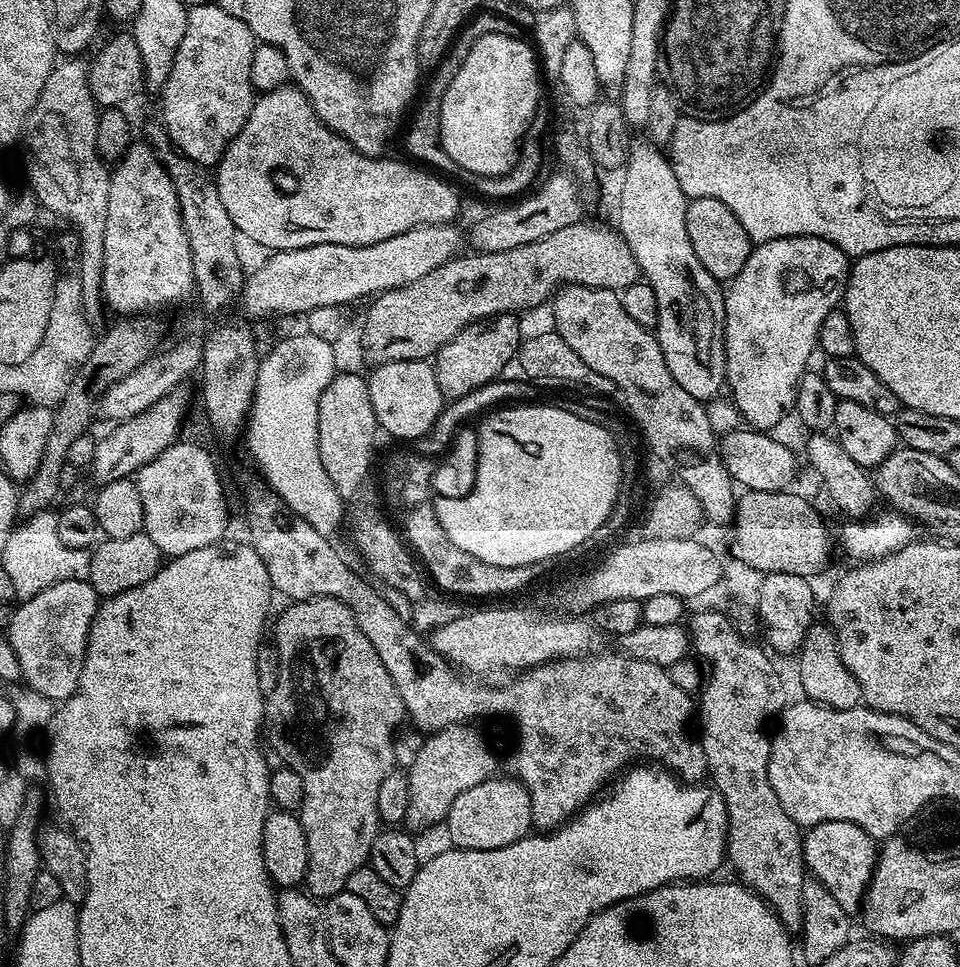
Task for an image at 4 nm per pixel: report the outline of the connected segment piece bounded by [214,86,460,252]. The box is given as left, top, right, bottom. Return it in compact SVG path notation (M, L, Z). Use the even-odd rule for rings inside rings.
M285 86L253 99L250 118L224 149L220 163L215 165L214 179L237 233L272 252L319 244L368 246L423 224L450 224L457 219L460 196L446 181L407 159L384 159L383 155L362 154L343 140L318 118L301 88Z

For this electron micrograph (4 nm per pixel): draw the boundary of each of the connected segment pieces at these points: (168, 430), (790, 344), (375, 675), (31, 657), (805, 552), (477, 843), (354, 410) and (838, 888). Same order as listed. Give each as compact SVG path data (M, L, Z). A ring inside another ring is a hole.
M184 390L171 392L166 398L154 402L148 410L142 410L129 420L119 421L109 436L100 436L96 442L94 458L90 465L90 473L97 485L109 484L136 474L149 460L162 454L164 450L176 443L180 435L180 427L184 424L184 415L188 412L188 396Z
M787 236L777 240L768 240L765 244L757 244L753 247L751 254L746 258L746 266L738 270L738 274L727 285L724 294L724 345L726 346L726 388L732 396L731 403L736 405L740 412L743 423L752 430L772 430L772 427L783 418L789 415L790 409L796 403L796 387L809 371L808 359L818 348L818 330L822 326L822 318L826 314L837 311L844 299L844 291L848 285L848 273L850 271L850 257L844 253L844 249L834 246L834 242L826 242L826 238L817 236Z
M315 596L312 600L298 600L287 605L288 609L276 620L276 660L280 668L275 669L276 685L274 690L267 693L264 706L263 727L266 729L266 740L272 743L272 748L281 756L287 767L294 769L302 777L304 797L298 815L302 826L306 830L306 842L308 843L308 869L304 875L304 884L307 891L316 898L337 896L348 887L350 874L354 870L365 867L369 863L368 855L372 849L372 843L377 832L381 831L380 815L378 814L378 789L382 787L382 778L390 774L396 767L396 740L392 735L396 727L406 720L404 703L390 678L386 674L386 666L382 666L382 658L370 646L366 634L358 626L354 614L348 609L347 604L336 600L332 596Z
M74 580L47 586L41 593L23 601L16 608L14 618L6 631L10 646L14 646L14 654L18 654L18 666L23 683L31 691L42 694L53 702L63 702L74 694L78 678L82 678L82 662L86 658L90 626L101 603L101 597L97 596L92 584L87 580Z
M747 490L739 493L730 525L732 553L735 559L765 574L798 574L816 578L828 568L834 548L834 532L828 529L820 512L796 490L767 492Z
M489 778L482 781L478 786L470 786L463 794L454 798L454 806L450 806L446 829L451 847L465 848L466 850L498 850L502 846L510 846L518 842L524 836L533 831L532 822L532 793L515 778L500 780L501 778Z
M344 372L333 376L322 390L318 402L318 454L330 482L340 499L348 502L360 492L368 471L372 468L372 447L376 444L378 425L374 406L370 406L368 381L356 372Z
M822 822L807 829L802 839L807 871L815 879L820 880L826 886L826 890L830 890L830 894L834 894L834 899L838 901L838 906L842 906L842 910L846 910L849 914L859 913L864 902L864 893L868 890L868 883L871 882L872 875L876 873L878 844L874 837L866 834L866 830L862 830L862 826L854 822Z

